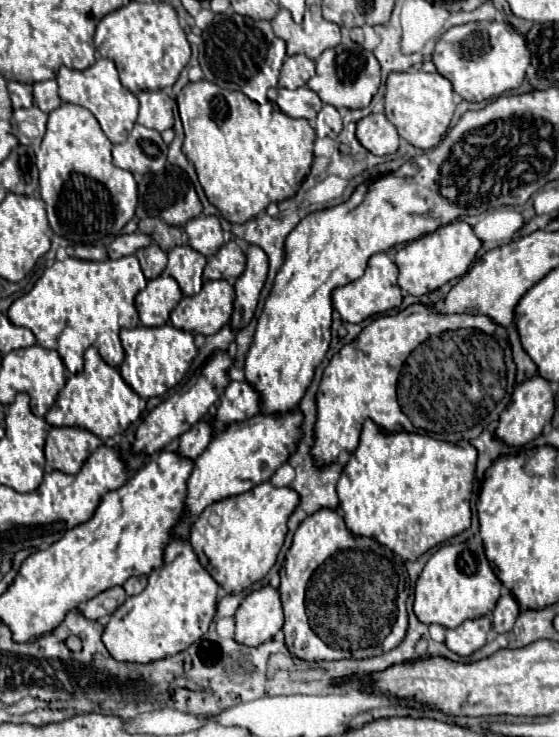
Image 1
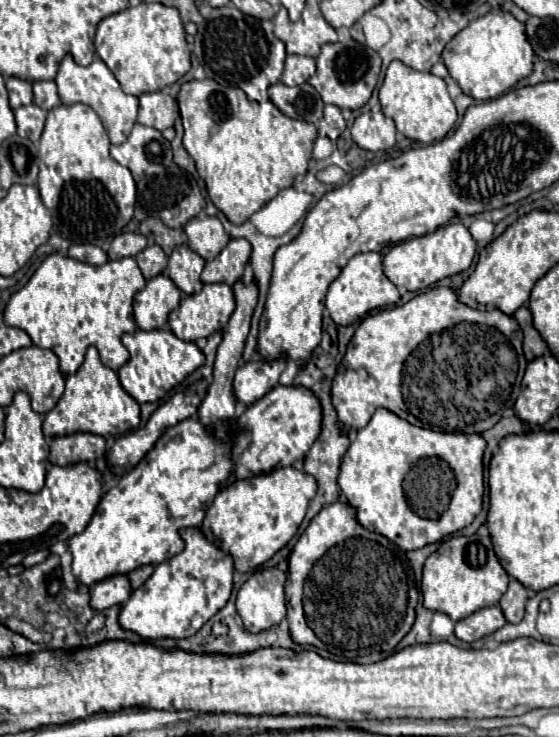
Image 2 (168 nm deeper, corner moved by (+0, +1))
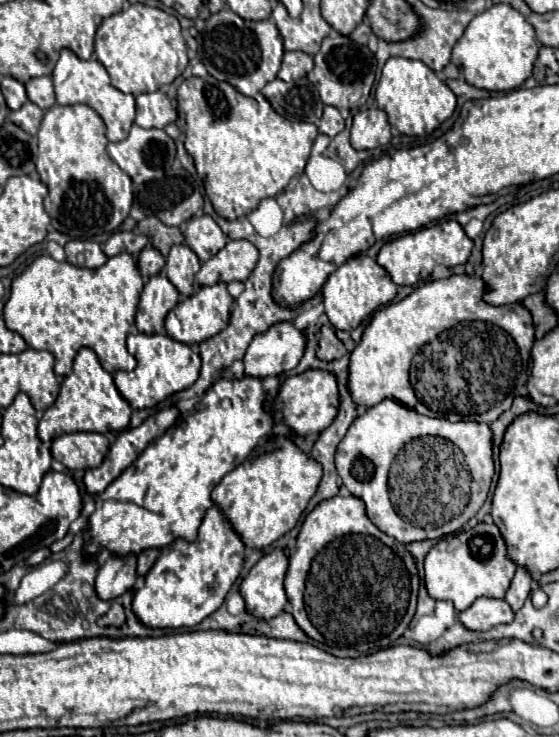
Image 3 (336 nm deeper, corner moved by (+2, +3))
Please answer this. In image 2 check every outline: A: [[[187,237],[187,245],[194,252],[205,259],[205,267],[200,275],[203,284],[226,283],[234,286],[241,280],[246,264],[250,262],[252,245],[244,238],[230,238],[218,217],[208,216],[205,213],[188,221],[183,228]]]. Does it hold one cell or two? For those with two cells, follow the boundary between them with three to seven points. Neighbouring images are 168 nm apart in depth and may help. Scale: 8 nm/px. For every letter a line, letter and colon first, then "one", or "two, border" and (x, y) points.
A: two, border (231, 238), (214, 258), (205, 262)

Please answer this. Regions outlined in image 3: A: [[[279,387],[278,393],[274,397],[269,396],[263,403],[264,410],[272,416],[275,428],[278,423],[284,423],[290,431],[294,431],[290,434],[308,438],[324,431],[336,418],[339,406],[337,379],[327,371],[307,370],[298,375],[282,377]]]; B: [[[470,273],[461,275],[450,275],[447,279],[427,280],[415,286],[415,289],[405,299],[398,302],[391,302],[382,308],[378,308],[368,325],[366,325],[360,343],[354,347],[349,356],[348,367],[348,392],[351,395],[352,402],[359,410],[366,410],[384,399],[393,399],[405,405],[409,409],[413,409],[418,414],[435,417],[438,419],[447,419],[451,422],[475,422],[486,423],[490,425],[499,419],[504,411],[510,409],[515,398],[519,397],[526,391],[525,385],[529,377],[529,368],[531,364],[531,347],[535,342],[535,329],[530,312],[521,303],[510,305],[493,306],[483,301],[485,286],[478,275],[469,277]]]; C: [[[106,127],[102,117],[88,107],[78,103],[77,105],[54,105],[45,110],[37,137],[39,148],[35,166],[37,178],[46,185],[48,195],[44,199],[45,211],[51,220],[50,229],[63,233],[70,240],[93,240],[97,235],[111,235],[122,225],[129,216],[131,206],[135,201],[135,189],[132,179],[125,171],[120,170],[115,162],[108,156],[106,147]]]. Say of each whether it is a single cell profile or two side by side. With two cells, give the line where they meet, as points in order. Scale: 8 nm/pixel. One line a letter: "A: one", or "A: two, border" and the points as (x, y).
A: one
B: one
C: one

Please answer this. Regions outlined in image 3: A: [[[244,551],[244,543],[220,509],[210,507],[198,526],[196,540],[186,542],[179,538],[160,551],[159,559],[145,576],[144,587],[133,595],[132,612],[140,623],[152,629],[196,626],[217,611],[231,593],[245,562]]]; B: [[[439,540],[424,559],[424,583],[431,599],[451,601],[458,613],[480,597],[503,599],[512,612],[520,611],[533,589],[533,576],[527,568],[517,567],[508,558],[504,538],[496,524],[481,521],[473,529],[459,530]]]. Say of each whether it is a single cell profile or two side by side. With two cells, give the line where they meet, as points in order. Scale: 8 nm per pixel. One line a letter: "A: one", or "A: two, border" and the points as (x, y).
A: one
B: two, border (517, 567), (503, 594), (503, 598)

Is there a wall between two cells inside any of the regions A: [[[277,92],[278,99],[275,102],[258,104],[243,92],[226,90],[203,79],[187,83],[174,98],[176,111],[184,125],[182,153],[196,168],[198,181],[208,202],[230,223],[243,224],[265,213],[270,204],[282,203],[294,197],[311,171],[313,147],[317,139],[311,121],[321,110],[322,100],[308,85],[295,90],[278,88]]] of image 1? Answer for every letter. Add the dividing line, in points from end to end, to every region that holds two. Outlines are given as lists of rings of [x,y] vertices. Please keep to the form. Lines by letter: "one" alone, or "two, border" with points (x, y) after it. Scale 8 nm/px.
A: two, border (273, 103), (292, 117), (303, 117), (310, 121)

